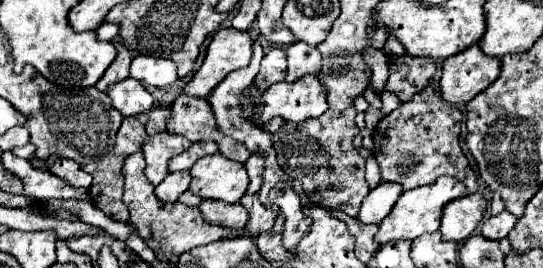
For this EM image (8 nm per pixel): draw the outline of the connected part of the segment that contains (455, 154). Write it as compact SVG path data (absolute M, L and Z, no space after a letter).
M433 83L429 87L429 93L422 91L411 101L401 103L395 111L385 115L375 127L375 159L381 167L383 181L401 183L407 191L421 185L429 185L441 175L451 175L465 183L465 187L471 193L475 193L479 185L459 145L463 115L457 107L445 103L445 99L435 95L437 89Z

